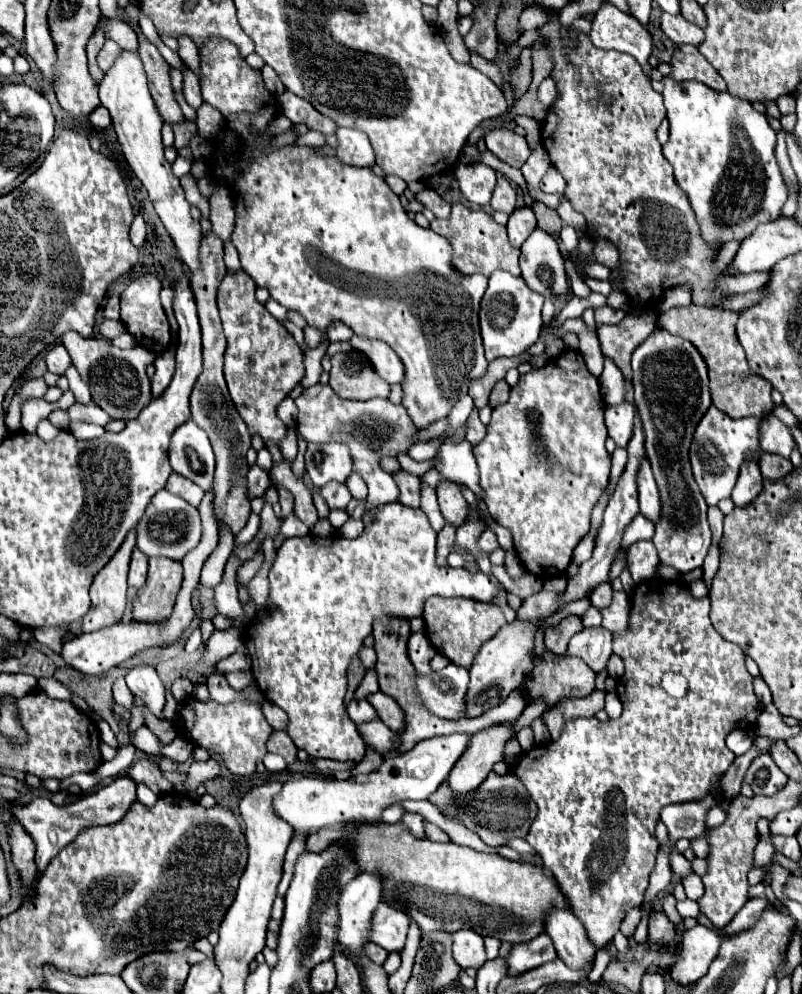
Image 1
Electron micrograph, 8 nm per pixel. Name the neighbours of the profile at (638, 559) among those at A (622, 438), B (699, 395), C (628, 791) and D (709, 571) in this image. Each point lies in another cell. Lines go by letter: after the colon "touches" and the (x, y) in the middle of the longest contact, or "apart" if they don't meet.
A: apart
B: touches (657, 553)
C: touches (645, 580)
D: apart

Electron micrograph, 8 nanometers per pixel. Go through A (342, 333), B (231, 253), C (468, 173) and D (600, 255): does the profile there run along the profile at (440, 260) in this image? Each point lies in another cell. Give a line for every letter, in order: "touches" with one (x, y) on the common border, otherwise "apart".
A: touches (343, 322)
B: touches (237, 252)
C: apart
D: apart

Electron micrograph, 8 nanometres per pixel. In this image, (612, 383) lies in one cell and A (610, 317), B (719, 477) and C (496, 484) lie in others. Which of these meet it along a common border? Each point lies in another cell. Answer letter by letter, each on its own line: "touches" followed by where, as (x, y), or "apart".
A: apart
B: apart
C: touches (601, 392)

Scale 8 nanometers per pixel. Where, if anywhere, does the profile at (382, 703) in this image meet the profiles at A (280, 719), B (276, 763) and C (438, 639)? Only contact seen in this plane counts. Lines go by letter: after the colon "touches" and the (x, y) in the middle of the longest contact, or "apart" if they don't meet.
A: apart
B: apart
C: apart

